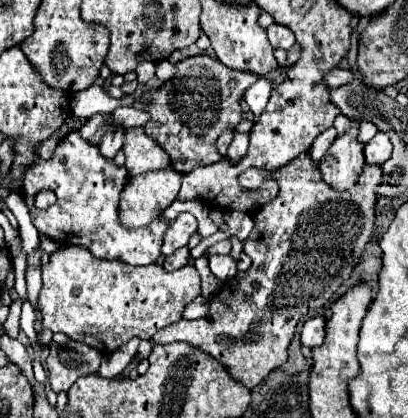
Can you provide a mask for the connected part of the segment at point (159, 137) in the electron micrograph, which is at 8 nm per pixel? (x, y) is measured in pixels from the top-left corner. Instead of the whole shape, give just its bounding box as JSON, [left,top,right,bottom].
[140,55,258,173]

